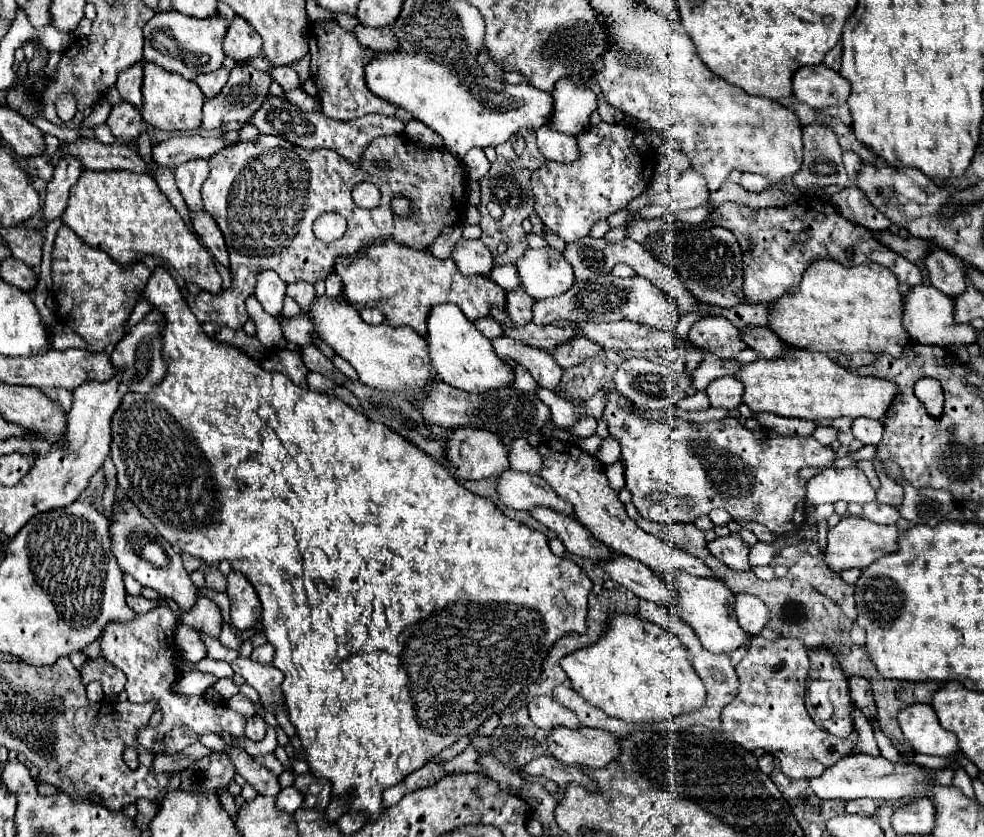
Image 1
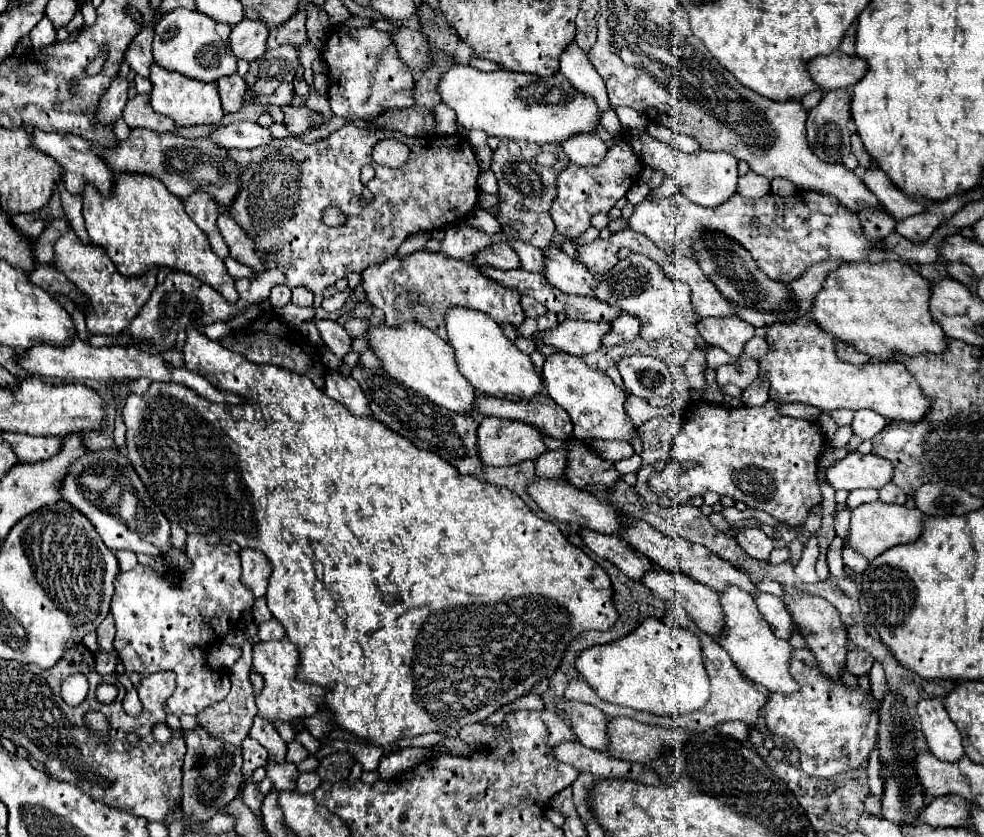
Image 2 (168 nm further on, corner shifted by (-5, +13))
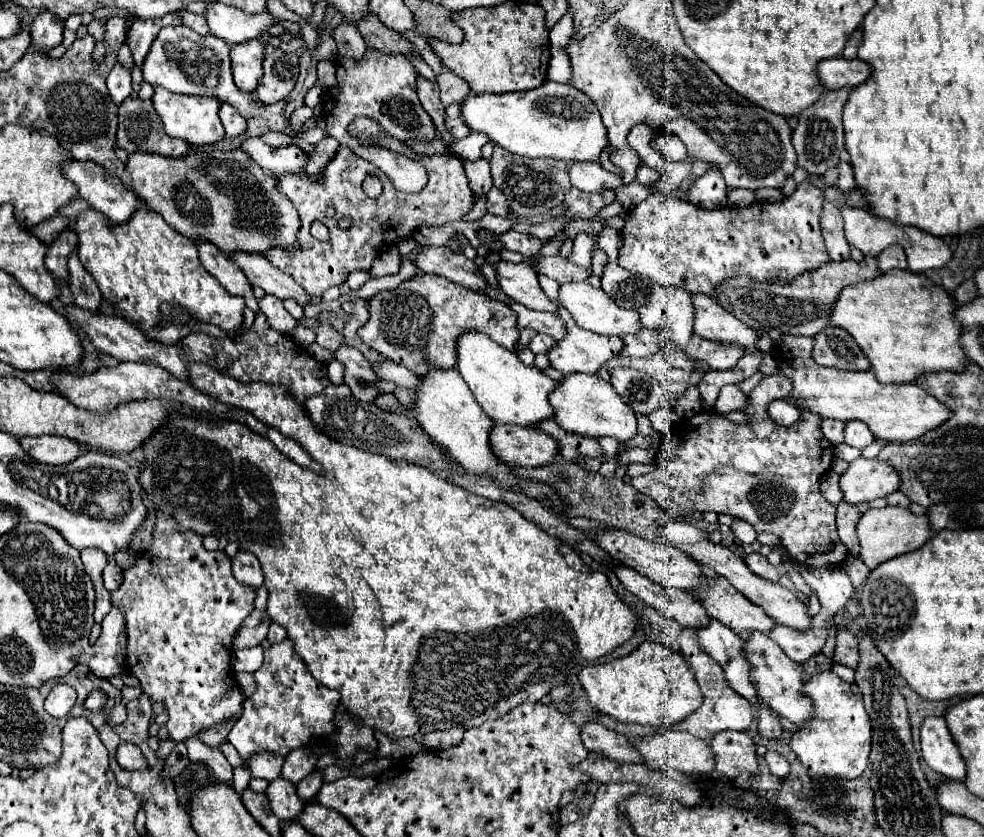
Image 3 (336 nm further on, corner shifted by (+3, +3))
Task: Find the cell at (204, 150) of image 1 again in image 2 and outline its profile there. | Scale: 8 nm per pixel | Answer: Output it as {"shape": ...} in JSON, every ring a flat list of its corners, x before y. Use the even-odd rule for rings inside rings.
{"shape":[[233,122,227,126,213,128,205,138,221,148,255,148,271,142,271,134,267,128,257,122]]}

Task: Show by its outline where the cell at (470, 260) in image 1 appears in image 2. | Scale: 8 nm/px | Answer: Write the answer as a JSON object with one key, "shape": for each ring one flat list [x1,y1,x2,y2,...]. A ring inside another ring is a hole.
{"shape":[[507,242,491,244,491,246,487,246,487,252,475,252,475,262,479,266,493,266,493,268,501,268,501,270,519,268,519,258]]}

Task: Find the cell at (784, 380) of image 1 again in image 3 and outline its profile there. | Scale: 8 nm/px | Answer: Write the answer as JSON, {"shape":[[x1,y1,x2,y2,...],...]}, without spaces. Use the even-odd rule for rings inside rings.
{"shape":[[783,336,783,344,781,344,779,352,785,352,785,358,781,360,779,368,793,382,793,392,787,398,787,402,791,402,799,408,807,408,807,410,819,414,821,418,837,418,837,420,845,420,845,422,863,420,869,426,869,430,873,432,873,436,879,438,879,440,885,440,885,442,917,440,925,432,935,430,937,426,941,426,951,416,951,410,945,404,941,404,935,396,931,396,929,392,925,392,917,384,879,384,871,370,869,372,843,372,843,370,837,370,837,368,819,366,811,356,813,338]]}

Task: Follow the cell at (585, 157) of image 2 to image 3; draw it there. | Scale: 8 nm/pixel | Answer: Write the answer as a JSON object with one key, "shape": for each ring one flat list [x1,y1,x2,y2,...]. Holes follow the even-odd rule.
{"shape":[[567,164,571,184,583,192,601,192,617,190,623,186,621,176,607,172,601,164]]}

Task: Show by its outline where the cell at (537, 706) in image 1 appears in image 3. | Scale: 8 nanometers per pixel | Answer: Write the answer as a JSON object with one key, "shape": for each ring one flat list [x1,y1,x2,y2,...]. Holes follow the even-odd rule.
{"shape":[[599,722,585,724,581,730,581,738,583,738,583,744,589,752,599,752,609,760,643,762,641,754,637,752,637,748,633,746,633,742,627,736,609,730]]}

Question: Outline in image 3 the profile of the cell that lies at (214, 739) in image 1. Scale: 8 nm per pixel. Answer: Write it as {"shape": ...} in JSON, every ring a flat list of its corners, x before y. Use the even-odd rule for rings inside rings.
{"shape":[[263,752,263,756,257,756,255,760,251,760,251,774,255,778,265,778,265,780,275,780,281,776,281,766,283,766,285,758,283,756,275,756,271,752]]}

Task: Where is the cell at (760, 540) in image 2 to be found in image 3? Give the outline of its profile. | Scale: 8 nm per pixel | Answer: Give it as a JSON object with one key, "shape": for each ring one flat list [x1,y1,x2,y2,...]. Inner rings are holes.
{"shape":[[753,552,753,554,749,554,749,556,745,558,745,564,747,564,757,576,761,576,761,578,765,578,765,580,769,580,769,582,779,582,779,576,781,576,779,568,771,566,765,556]]}

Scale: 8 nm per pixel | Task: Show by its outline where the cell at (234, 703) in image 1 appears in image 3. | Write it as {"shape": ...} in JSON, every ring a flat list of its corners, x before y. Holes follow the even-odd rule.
{"shape":[[239,672,235,678,237,678,237,684,239,684,239,688,243,690,245,696,251,696,255,692,255,678,253,678,253,674]]}

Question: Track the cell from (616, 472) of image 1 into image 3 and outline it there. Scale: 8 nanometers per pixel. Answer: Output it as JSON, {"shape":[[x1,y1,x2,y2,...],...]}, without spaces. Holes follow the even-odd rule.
{"shape":[[567,374,549,396,549,402,555,408,555,420,559,420,559,424,563,424,563,428,569,432,579,432,581,436,595,438,613,436,617,440,629,440,637,436,635,412,619,398,615,388,597,374]]}

